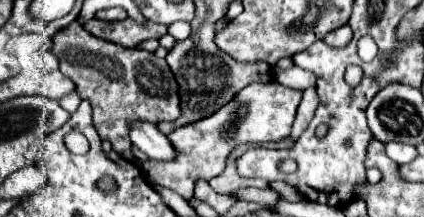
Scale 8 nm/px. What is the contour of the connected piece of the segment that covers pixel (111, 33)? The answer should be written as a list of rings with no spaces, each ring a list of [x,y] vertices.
[[[90,19],[84,23],[84,29],[94,33],[94,37],[102,37],[106,41],[114,41],[122,47],[138,47],[138,43],[146,41],[146,39],[160,39],[162,35],[168,33],[166,25],[158,25],[158,23],[136,23],[130,19],[124,21],[98,21],[98,19]]]

